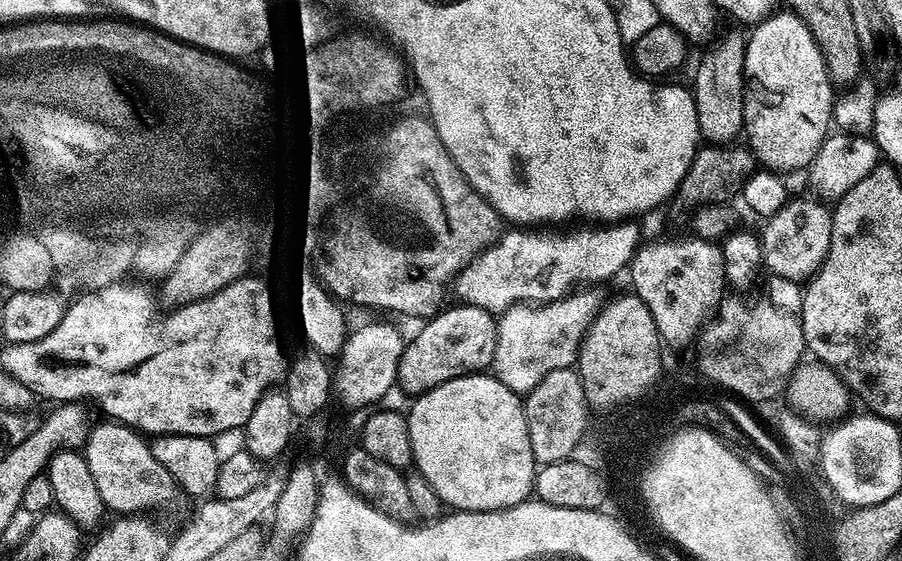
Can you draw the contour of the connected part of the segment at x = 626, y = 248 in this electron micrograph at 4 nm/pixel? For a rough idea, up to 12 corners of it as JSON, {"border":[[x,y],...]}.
{"border":[[636,222],[573,236],[505,231],[460,272],[503,314],[629,267]]}

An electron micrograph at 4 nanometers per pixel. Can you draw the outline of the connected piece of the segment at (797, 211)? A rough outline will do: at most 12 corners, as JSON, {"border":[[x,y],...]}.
{"border":[[789,199],[767,217],[763,267],[807,282],[830,250],[832,213]]}

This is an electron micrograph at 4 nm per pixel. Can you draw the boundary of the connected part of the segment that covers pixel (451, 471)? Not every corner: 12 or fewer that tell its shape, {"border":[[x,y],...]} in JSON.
{"border":[[495,375],[411,401],[408,447],[444,506],[533,495],[523,399]]}

